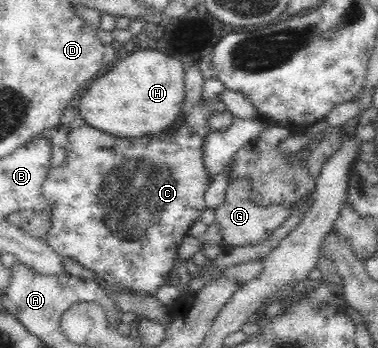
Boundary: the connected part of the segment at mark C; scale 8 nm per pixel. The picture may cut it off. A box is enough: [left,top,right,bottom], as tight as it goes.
[41,101,226,295]

